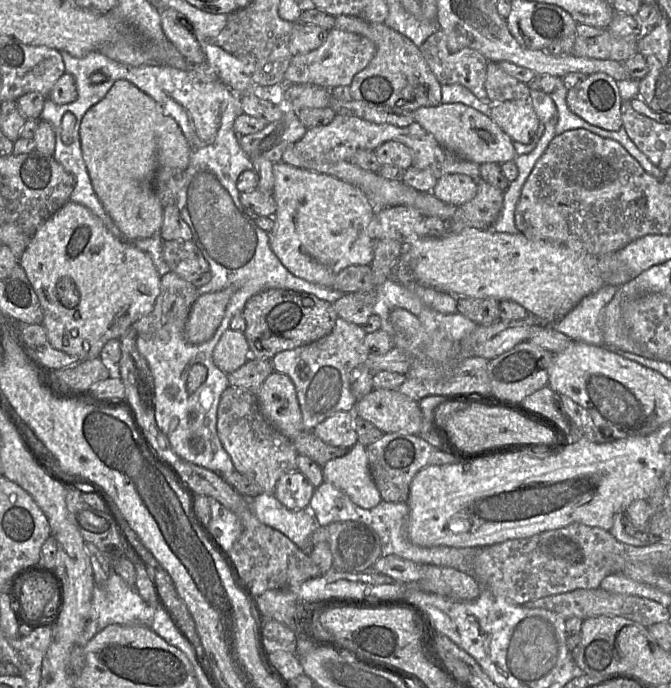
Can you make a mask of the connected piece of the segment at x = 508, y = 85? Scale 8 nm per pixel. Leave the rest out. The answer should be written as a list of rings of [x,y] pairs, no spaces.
[[[488,61],[485,88],[490,104],[504,101],[531,101],[528,86],[507,74],[499,63]]]

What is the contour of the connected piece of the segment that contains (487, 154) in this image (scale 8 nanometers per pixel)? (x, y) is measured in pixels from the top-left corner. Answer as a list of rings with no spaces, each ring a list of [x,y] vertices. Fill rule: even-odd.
[[[441,103],[434,107],[421,107],[412,112],[414,122],[429,132],[437,142],[454,154],[475,162],[502,164],[514,161],[516,151],[510,137],[492,120],[478,110],[462,103]]]

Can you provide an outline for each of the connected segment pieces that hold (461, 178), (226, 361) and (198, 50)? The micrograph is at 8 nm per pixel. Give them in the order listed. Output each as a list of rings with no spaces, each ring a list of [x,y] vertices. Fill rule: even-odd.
[[[460,173],[440,177],[432,189],[432,194],[439,200],[454,206],[470,201],[476,193],[477,179]]]
[[[230,328],[223,332],[213,350],[214,363],[225,374],[239,369],[250,357],[249,345],[243,332]]]
[[[172,8],[158,10],[166,38],[172,42],[191,66],[206,63],[205,54],[182,14]]]

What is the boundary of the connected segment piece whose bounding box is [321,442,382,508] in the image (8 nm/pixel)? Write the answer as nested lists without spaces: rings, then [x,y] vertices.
[[[357,442],[341,457],[321,467],[324,482],[340,489],[358,506],[372,508],[381,501],[380,492],[372,478],[366,447]]]

